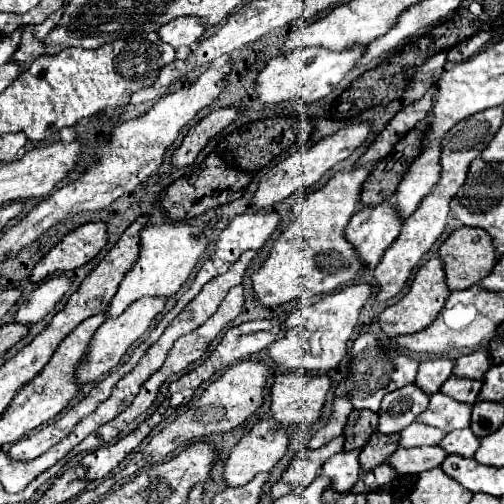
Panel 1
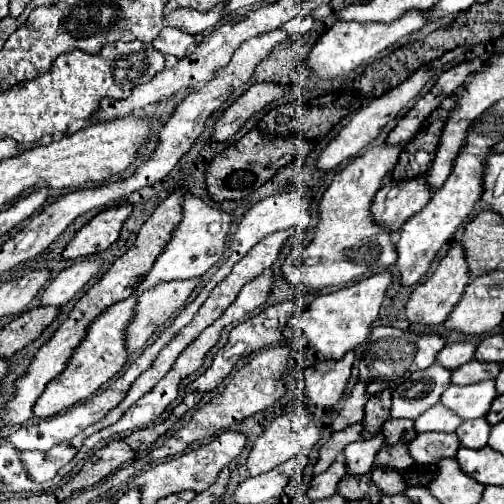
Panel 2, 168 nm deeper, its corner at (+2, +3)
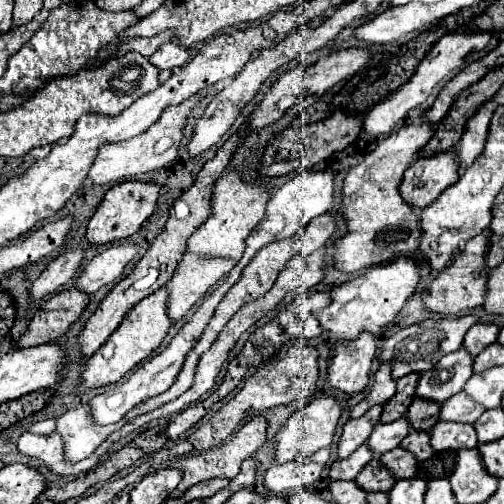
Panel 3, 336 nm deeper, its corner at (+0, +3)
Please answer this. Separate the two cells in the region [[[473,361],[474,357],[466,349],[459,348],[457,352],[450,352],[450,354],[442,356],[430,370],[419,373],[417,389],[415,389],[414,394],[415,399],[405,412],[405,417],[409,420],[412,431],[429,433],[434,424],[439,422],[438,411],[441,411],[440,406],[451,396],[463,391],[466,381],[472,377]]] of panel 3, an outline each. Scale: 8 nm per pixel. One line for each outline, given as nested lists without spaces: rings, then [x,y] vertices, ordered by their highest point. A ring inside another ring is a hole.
[[[463,348],[442,356],[433,368],[419,373],[414,397],[442,405],[463,391],[466,381],[472,377],[473,361],[474,357]]]
[[[415,398],[405,412],[405,417],[409,420],[412,431],[429,433],[434,424],[439,422],[438,411],[441,411],[440,406],[441,404],[437,404],[436,401]]]

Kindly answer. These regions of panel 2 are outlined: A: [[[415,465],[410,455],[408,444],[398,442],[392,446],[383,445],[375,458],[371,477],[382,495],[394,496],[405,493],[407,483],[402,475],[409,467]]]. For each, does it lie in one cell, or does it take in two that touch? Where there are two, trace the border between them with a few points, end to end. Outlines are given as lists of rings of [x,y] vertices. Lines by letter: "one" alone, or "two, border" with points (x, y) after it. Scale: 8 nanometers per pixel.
A: two, border (375, 465), (391, 466), (401, 472)

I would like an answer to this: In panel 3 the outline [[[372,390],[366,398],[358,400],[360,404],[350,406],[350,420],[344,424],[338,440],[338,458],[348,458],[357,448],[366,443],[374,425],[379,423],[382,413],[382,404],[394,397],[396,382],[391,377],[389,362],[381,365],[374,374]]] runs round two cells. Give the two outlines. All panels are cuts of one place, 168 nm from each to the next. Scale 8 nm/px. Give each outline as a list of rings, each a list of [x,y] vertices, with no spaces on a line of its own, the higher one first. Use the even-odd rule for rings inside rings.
[[[389,362],[381,365],[379,370],[374,374],[372,390],[367,394],[366,398],[358,400],[360,404],[350,406],[350,419],[356,419],[363,416],[367,410],[374,405],[382,405],[389,398],[394,397],[396,392],[396,382],[391,377],[391,365]]]
[[[374,405],[363,416],[350,419],[344,424],[340,439],[338,440],[338,458],[348,458],[357,448],[366,443],[374,425],[379,423],[382,405]]]

